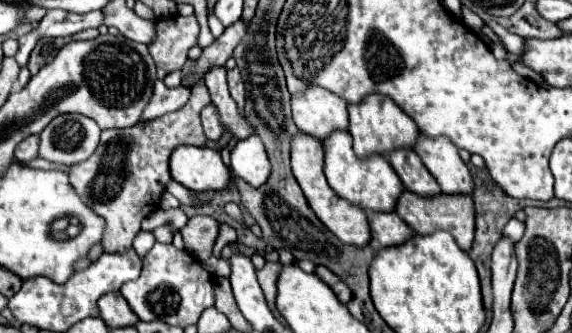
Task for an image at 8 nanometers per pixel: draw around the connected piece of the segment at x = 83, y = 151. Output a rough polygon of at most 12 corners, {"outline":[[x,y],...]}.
{"outline":[[65,113],[39,135],[39,157],[71,167],[99,145],[89,117]]}

